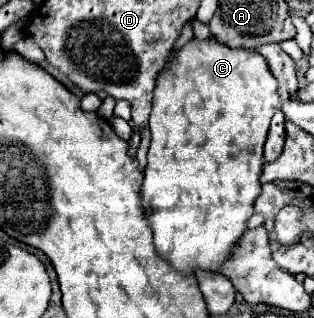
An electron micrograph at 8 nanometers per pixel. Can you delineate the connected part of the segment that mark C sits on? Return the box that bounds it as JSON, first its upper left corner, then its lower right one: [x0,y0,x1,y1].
[141,38,281,274]

